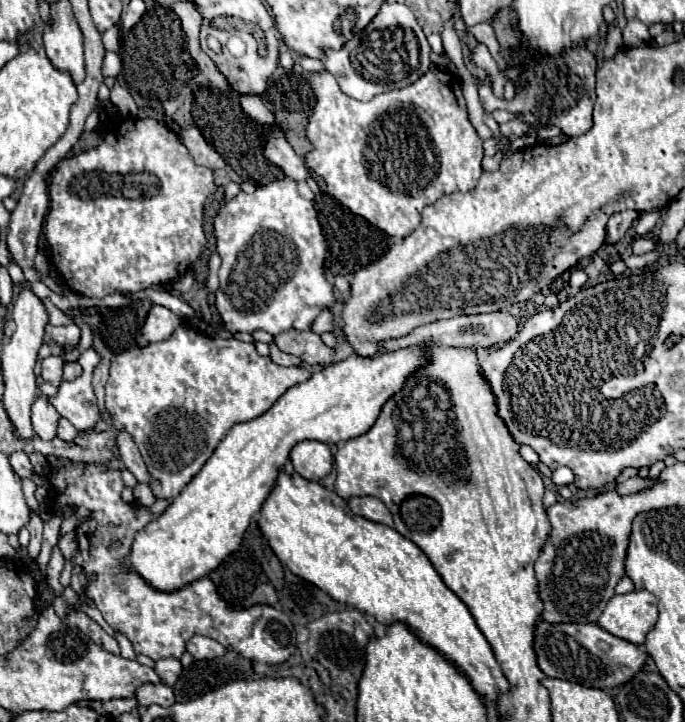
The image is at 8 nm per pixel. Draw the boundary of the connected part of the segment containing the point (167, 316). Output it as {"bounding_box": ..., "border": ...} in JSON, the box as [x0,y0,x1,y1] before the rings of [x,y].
{"bounding_box":[142,304,182,342],"border":[[[152,304],[152,308],[148,310],[148,316],[144,320],[144,326],[142,326],[142,338],[148,342],[166,340],[180,324],[182,324],[182,320],[174,312],[170,312],[168,308],[164,308],[160,304]]]}

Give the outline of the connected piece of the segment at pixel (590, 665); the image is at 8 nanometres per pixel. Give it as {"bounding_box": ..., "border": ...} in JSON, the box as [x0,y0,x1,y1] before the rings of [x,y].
{"bounding_box":[534,620,648,688],"border":[[[546,620],[536,622],[534,650],[538,666],[546,676],[594,688],[614,688],[628,682],[644,668],[648,658],[644,648],[612,636],[598,624],[550,624]]]}

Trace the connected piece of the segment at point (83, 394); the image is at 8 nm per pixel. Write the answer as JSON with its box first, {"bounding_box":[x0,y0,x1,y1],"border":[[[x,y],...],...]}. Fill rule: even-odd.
{"bounding_box":[50,348,100,430],"border":[[[88,348],[88,354],[82,354],[78,360],[84,368],[82,376],[72,382],[62,382],[58,394],[50,400],[60,416],[68,418],[78,430],[90,430],[100,420],[100,408],[96,404],[96,396],[92,390],[92,370],[100,362],[96,350]]]}

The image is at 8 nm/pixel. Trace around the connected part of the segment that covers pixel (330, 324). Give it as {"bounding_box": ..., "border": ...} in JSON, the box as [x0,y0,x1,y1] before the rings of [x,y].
{"bounding_box":[312,310,334,334],"border":[[[324,310],[324,312],[316,318],[316,322],[312,324],[312,330],[314,330],[316,334],[330,332],[332,328],[334,328],[334,318],[332,318],[332,312],[330,312],[330,310]]]}

